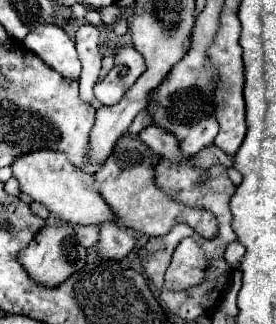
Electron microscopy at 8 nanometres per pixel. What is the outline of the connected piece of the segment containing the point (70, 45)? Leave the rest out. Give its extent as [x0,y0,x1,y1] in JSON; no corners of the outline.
[24,25,80,77]

